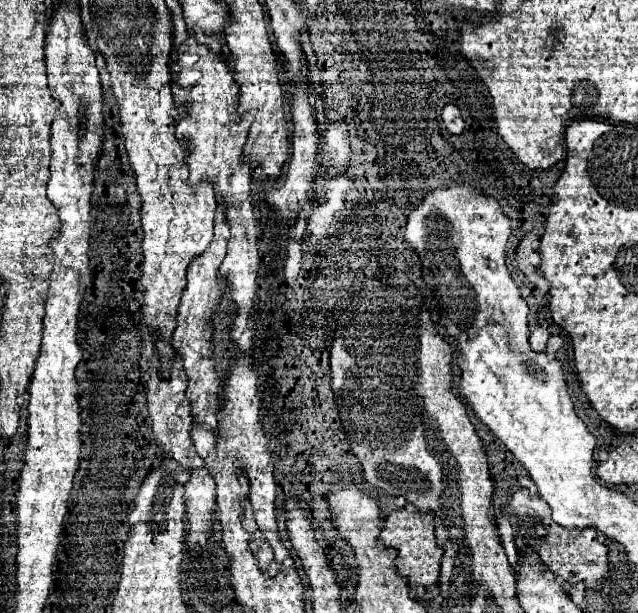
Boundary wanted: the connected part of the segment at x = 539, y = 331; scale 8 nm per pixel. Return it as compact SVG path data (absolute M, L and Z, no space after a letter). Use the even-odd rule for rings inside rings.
M536 326L534 330L532 330L532 334L530 334L530 344L532 344L532 348L534 350L544 350L546 348L546 342L548 342L548 338L550 338L550 334L548 334L548 330L544 330L542 326Z

